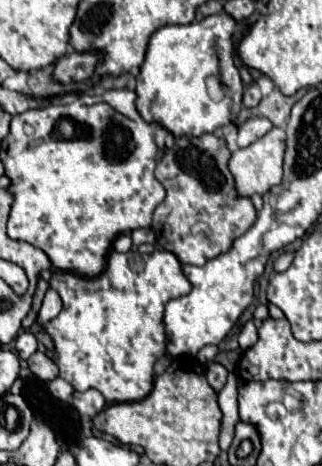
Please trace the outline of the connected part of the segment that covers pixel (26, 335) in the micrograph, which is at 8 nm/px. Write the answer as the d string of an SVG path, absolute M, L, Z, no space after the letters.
M26 330L26 332L18 334L18 338L16 338L16 350L18 350L20 358L28 360L36 352L36 348L38 348L38 342L36 342L36 338L34 338L32 332Z

